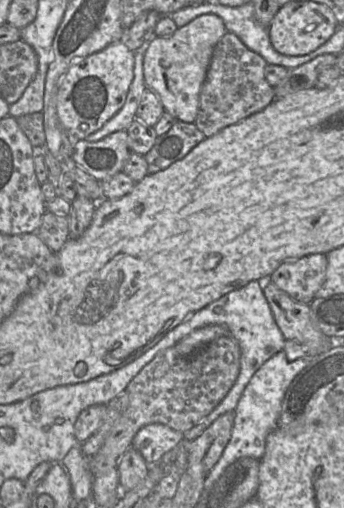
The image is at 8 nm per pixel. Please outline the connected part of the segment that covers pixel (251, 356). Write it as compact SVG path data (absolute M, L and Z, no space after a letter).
M251 281L246 286L222 296L220 299L192 314L167 333L168 348L174 347L177 342L192 331L208 325L225 326L228 329L228 336L233 337L238 342L241 349L240 372L236 382L219 405L193 428L183 433L183 440L179 444L180 446L185 446L188 442L198 438L221 415L227 412L234 412L245 387L255 372L275 354L283 351L285 345L285 337L277 326L264 295L263 281Z

